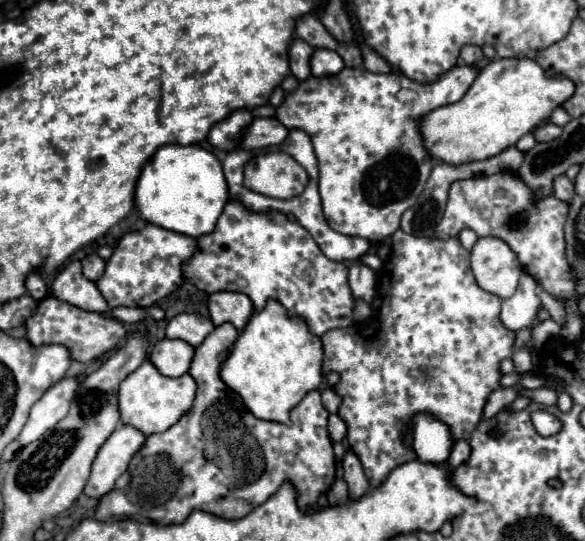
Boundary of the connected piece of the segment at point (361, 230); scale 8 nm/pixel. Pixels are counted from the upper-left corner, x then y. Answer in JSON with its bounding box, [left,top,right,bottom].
[276,65,478,243]

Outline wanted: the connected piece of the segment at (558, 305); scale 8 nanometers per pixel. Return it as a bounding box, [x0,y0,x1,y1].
[536,282,566,327]

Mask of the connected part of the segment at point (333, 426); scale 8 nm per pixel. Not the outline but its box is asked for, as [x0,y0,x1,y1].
[328,415,346,441]

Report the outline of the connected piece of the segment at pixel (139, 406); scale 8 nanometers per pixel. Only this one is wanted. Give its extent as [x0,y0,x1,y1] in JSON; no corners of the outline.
[118,359,196,435]

